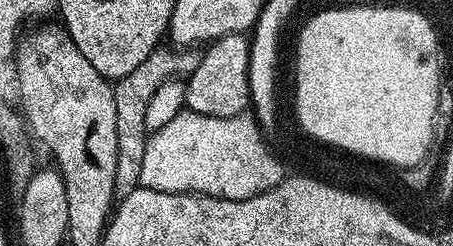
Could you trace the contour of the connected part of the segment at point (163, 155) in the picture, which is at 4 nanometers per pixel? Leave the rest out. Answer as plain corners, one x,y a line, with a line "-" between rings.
184,109
160,128
149,134
146,157
142,157
141,187
155,191
186,191
193,195
209,195
219,199
249,199
280,184
286,171
281,160
274,156
259,124
251,114
234,117
206,117

